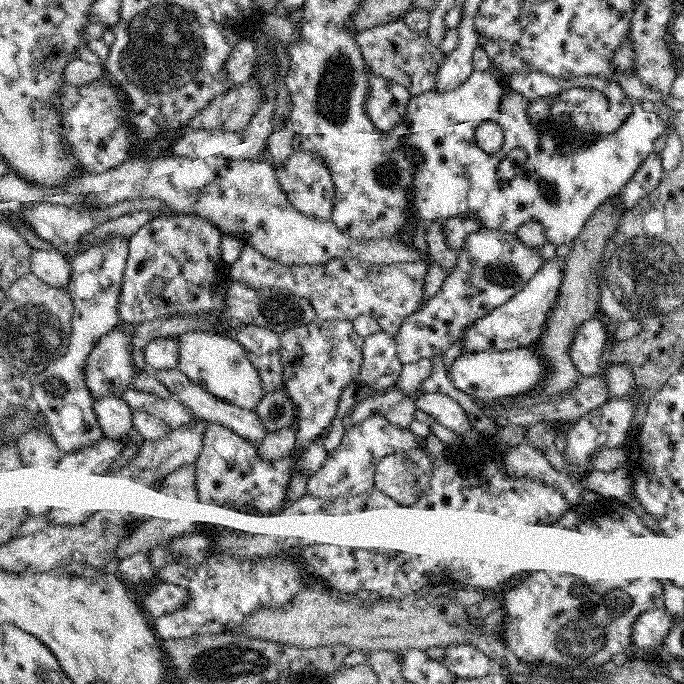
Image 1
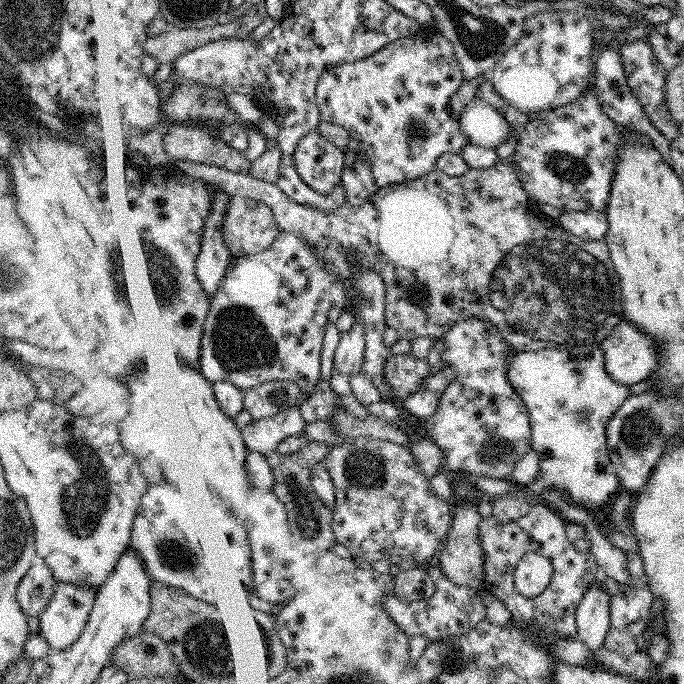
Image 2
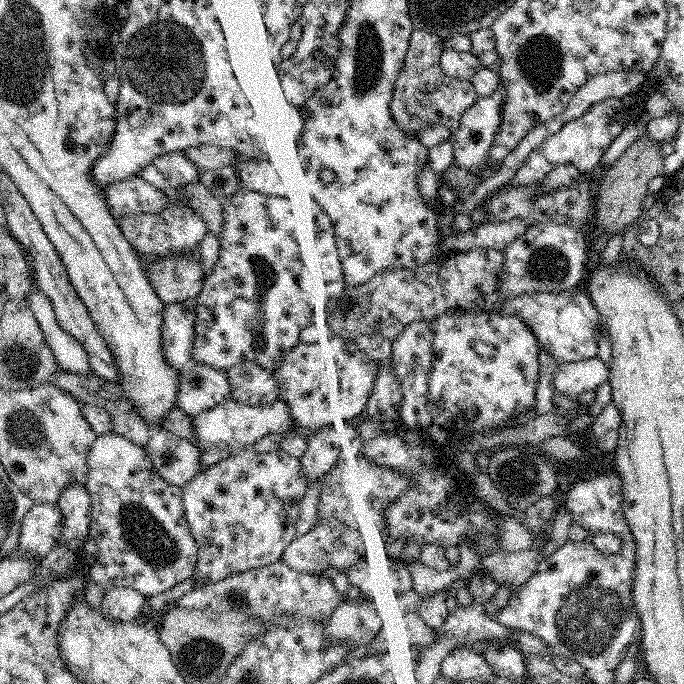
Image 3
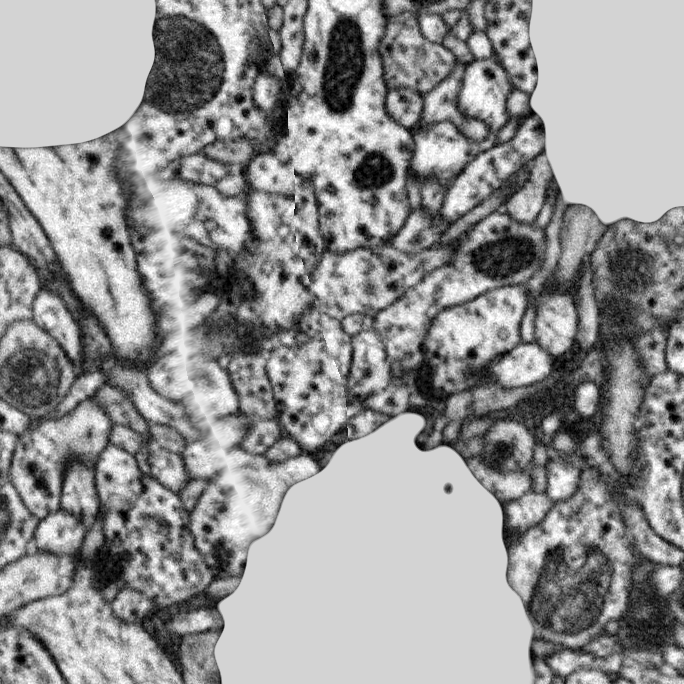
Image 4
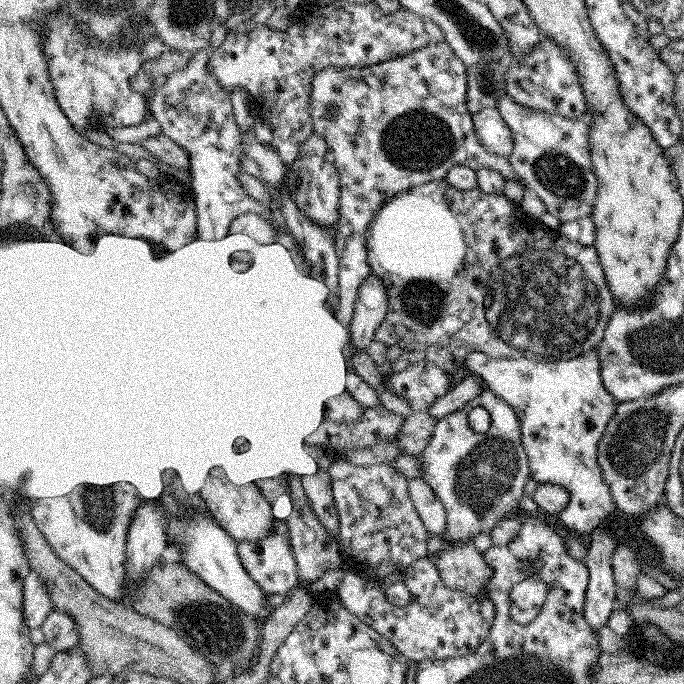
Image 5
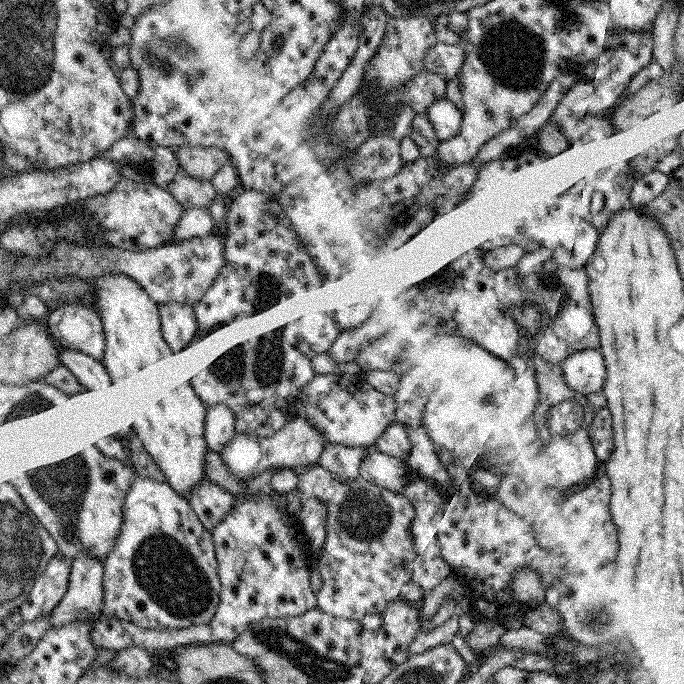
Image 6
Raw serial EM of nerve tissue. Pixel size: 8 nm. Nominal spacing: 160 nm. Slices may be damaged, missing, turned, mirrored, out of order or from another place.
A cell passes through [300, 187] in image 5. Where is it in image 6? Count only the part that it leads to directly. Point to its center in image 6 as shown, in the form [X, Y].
[200, 79]

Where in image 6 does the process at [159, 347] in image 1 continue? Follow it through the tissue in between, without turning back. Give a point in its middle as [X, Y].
[180, 322]

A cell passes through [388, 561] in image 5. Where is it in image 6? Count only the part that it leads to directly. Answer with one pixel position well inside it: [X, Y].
[371, 558]

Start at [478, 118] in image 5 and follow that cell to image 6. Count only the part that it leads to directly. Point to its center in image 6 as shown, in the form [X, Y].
[447, 119]

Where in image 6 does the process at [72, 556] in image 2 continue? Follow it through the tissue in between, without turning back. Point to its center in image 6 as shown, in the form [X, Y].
[80, 495]

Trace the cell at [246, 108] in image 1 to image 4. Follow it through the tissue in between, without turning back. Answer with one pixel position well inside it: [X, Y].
[239, 152]

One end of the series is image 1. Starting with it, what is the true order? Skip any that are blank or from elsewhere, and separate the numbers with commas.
1, 4, 3, 6, 2, 5

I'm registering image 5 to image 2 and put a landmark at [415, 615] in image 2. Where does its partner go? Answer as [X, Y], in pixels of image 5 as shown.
[402, 627]

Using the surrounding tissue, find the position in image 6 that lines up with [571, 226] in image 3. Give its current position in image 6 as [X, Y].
[561, 250]

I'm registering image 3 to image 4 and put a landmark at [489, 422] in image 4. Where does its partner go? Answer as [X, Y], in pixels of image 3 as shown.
[509, 439]

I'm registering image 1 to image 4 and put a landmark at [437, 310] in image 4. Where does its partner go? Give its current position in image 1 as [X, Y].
[456, 316]

